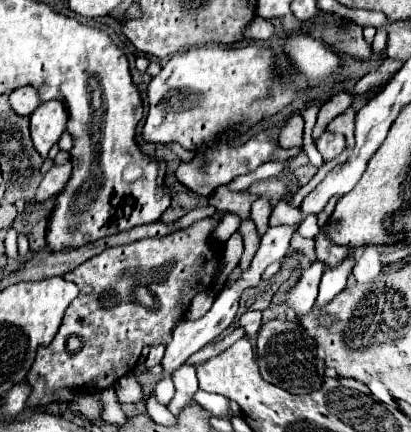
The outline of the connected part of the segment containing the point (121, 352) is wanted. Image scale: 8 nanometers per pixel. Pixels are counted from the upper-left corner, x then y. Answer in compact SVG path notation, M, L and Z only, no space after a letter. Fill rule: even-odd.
M206 218L162 238L142 238L124 246L106 248L64 274L66 280L80 288L80 294L68 306L50 346L38 348L28 372L28 384L32 386L28 406L50 404L54 390L60 386L106 390L112 388L118 378L130 374L142 348L160 344L184 316L194 294L212 288L212 274L220 264L218 250L210 246L210 234L216 226L218 220ZM150 282L156 284L156 308L146 308L134 300L134 290ZM70 336L78 336L82 342L74 352L66 346Z

